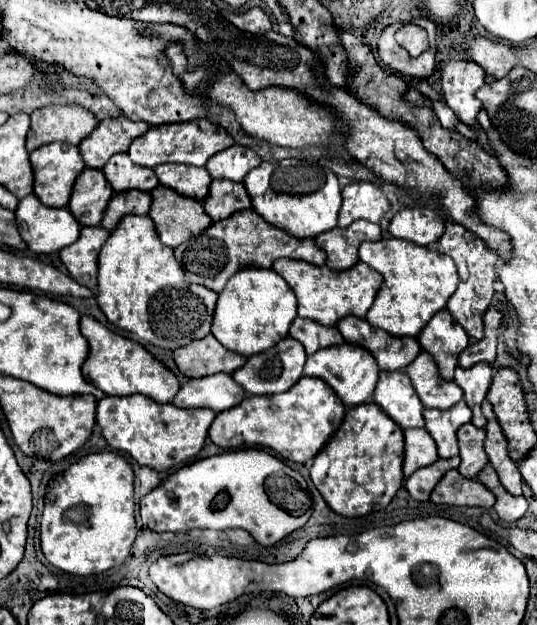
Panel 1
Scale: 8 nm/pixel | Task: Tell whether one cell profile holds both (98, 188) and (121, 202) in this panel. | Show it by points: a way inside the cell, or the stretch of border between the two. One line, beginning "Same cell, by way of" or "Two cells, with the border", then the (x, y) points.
Two cells, with the border (100, 225), (101, 220), (103, 219), (103, 214), (105, 213), (105, 208), (107, 208), (107, 204), (109, 203), (109, 200), (114, 196), (114, 193)

